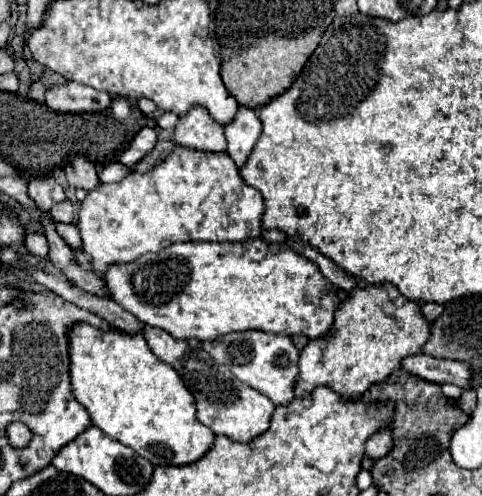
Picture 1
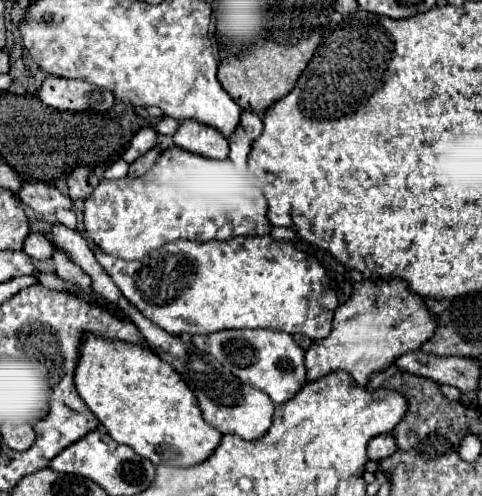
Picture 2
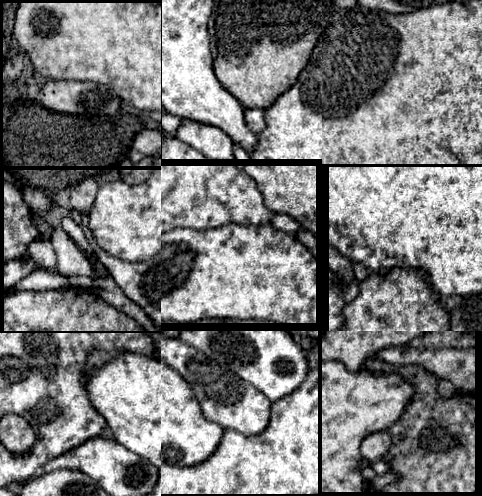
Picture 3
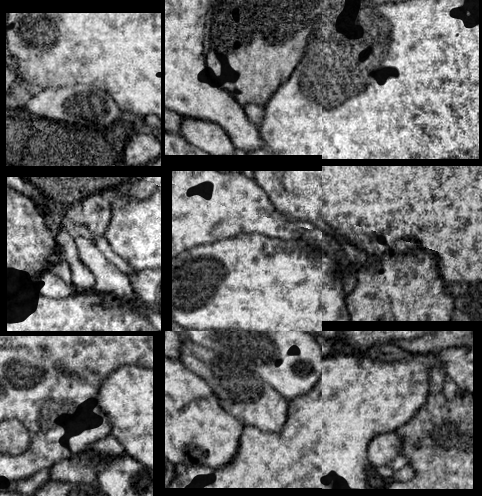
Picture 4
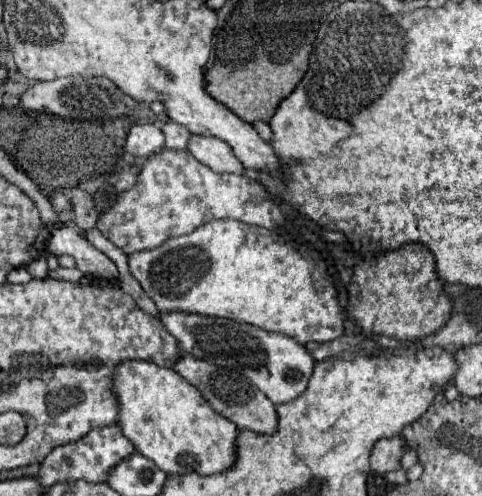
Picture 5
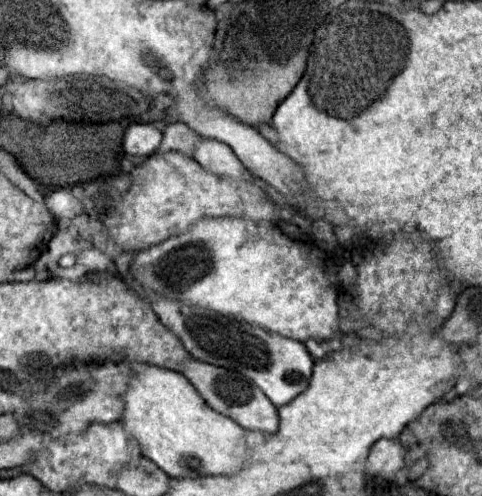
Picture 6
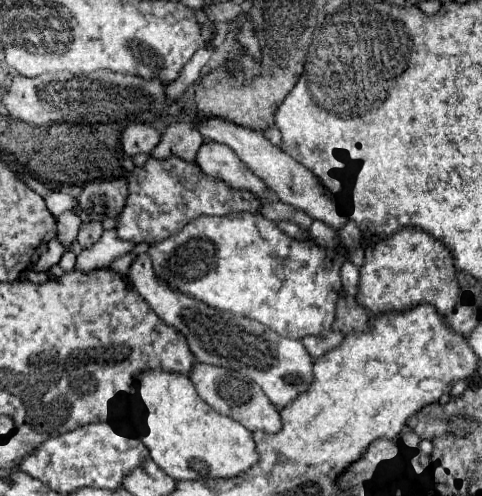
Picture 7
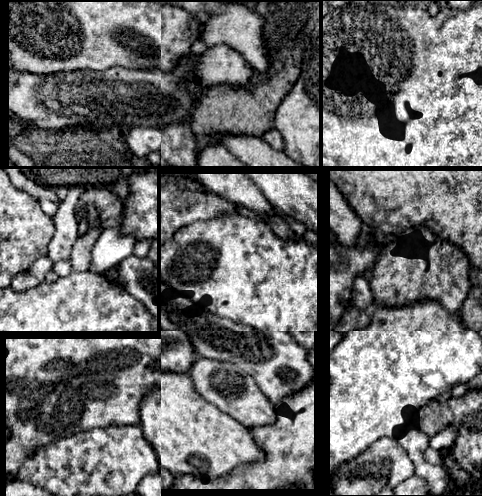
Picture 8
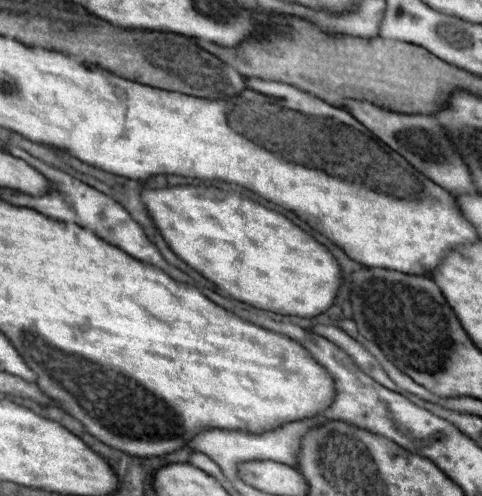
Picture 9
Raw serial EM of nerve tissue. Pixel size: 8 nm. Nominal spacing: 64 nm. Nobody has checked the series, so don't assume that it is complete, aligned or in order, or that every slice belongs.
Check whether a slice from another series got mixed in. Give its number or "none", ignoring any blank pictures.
9

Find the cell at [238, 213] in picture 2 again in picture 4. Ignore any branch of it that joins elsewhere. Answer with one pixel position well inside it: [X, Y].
[196, 205]

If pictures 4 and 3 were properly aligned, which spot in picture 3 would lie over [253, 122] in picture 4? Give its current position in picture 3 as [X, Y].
[257, 129]

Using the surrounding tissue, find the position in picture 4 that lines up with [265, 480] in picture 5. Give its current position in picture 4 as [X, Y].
[277, 475]

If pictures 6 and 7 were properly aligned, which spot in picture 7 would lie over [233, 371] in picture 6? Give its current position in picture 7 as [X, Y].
[233, 371]

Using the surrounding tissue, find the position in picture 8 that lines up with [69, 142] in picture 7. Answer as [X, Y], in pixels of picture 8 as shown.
[78, 143]

